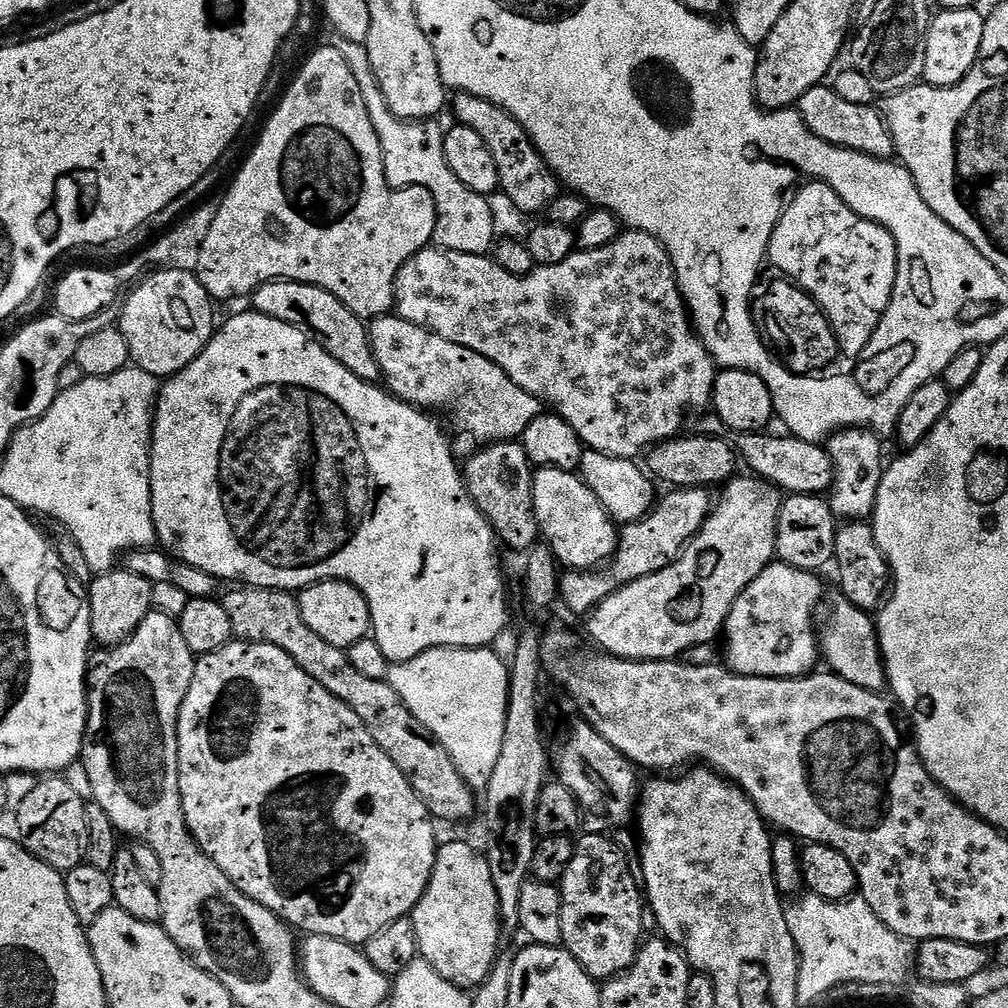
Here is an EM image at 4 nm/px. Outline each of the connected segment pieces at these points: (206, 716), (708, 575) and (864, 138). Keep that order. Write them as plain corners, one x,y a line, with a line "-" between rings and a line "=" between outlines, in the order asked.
236,638
233,639
231,644
219,648
217,652
211,652
199,657
194,670
194,678
190,682
187,703
182,709
179,722
180,793
182,794
182,806
184,807
184,817
188,823
188,829
192,831
192,837
198,842
200,851
206,853
219,866
222,874
226,874
226,878
230,878
230,882
234,882
234,886
238,890
242,890
242,894
246,894
250,898
254,898
254,902
266,906
273,914
279,916
285,924
293,929
299,930
301,928
304,934
338,938
346,941
347,944
355,944
357,946
363,946
370,938
374,938
374,934
378,934
386,926
390,926
390,922
405,919
416,909
416,904
424,897
424,891
432,877
438,851
438,839
436,840
435,828
437,825
434,823
434,817
429,805
416,793
414,786
408,780
408,775
377,746
370,734
370,730
366,730
362,718
358,718
358,714
354,714
354,710
350,710
350,706
346,706
346,702
342,702
337,696
330,694
330,690
326,690
321,684
314,682
314,678
310,678
310,674
306,674
306,670
302,670
302,666
298,666
298,662
294,662
294,658
290,658
290,654
286,654
286,650
278,650
278,646
273,644
250,644
247,640
=
752,474
745,475
737,475
723,485
724,493
720,500
718,496
713,503
696,538
684,547
673,564
630,582
592,609
587,617
588,636
599,651
620,660
675,660
694,645
711,644
716,640
716,635
721,635
742,590
746,590
746,586
750,586
750,582
762,574
767,564
777,559
776,531
782,492
767,480
=
826,84
812,87
796,105
807,128
840,148
864,152
880,159
891,159
895,155
895,148
883,115
877,109
875,111
866,104
852,102
828,87

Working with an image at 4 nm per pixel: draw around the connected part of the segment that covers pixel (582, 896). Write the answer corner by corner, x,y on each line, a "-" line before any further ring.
584,834
584,835
581,835
581,837
582,838
580,841
578,839
575,841
575,844
574,844
575,852
574,852
572,861
570,862
570,866
566,866
566,874
564,875
563,880
559,881
559,884
558,884
558,887
560,890
560,897
562,898
562,938
564,939
563,947
567,948
571,956
574,957
575,960
577,960
577,962
580,963
580,965
583,966
587,972
590,973
590,975
592,975
593,980
597,982
607,982
611,980
612,977
619,976
621,972
625,972
625,970
627,970
627,968
629,968
630,965
632,965
632,963
634,963
636,960
636,953
642,943
642,935
640,936
640,919
643,918
644,912
646,916
646,900
645,900
645,897
642,895
642,888
641,888
641,885
638,883
637,873
634,871
634,868
633,868
634,873
632,873
632,868
630,865
628,865
627,858
624,857
622,853
620,853
620,848
618,845
611,844
611,842
608,841
611,839
609,839
609,837
604,834

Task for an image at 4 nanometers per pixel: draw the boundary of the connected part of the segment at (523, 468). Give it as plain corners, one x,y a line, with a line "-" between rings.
504,440
501,444
490,444
471,453
467,459
468,461
466,461
465,464
463,461
462,464
462,475
464,477
468,493
471,494
472,501
476,503
476,509
479,512
482,512
485,518
487,518
489,524
492,525
492,529
496,532
499,543
501,545
509,544
512,548
520,548
519,550
527,550
531,548
533,544
537,543
538,537
541,535
541,530
540,525
536,523
536,515
532,512
534,510
534,502
532,501
532,478
534,475
534,465
532,461
528,459
523,443

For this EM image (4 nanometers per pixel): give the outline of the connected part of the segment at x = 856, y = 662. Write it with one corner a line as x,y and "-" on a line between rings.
836,594
832,604
832,616
826,617
824,621
821,619
818,624
818,647
822,653
823,663
828,663
829,665
825,665
846,682
850,682
854,686
862,686
862,690
883,693
888,688
888,675
880,653
880,639
876,637
875,619
866,614
865,609
851,604
842,594

